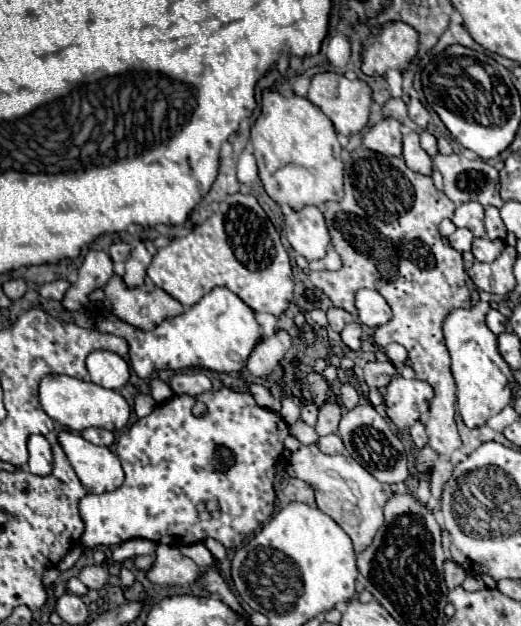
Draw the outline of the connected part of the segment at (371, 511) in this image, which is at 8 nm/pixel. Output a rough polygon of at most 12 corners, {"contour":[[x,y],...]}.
{"contour":[[317,445],[291,453],[287,475],[313,487],[351,537],[371,545],[393,495],[355,459]]}

